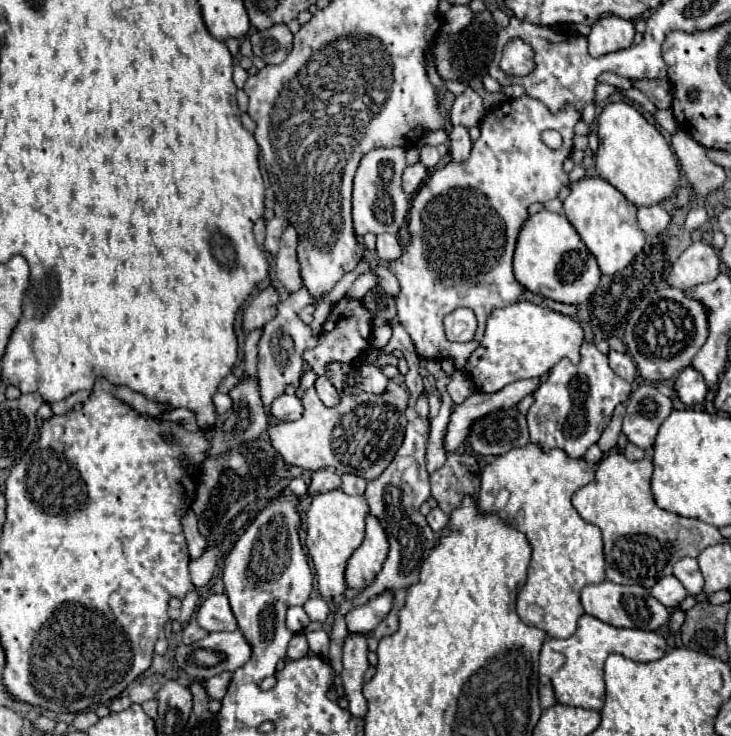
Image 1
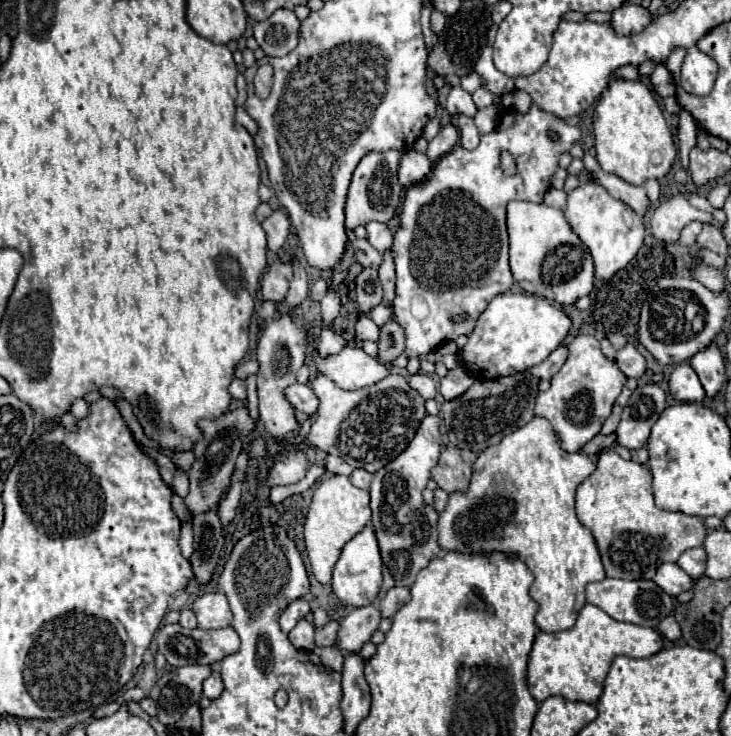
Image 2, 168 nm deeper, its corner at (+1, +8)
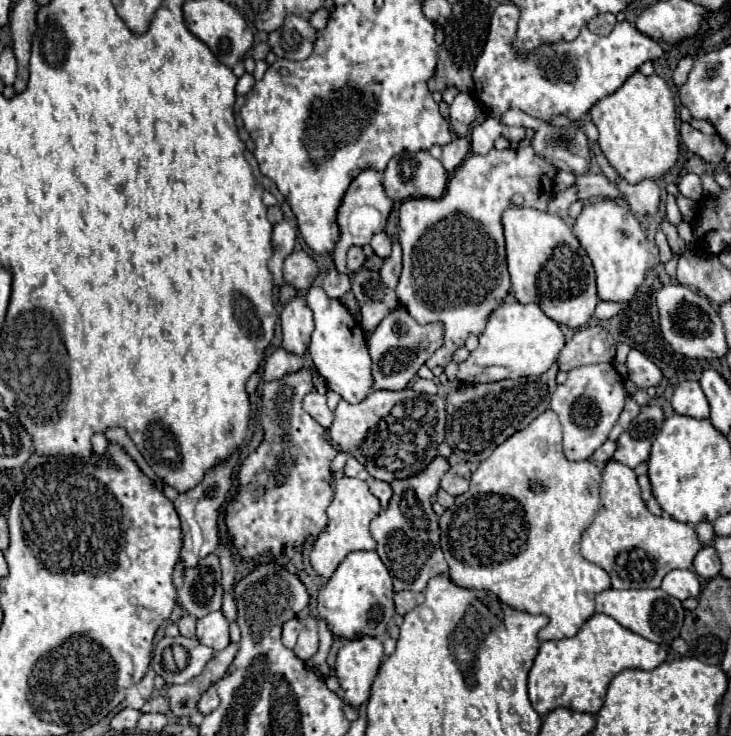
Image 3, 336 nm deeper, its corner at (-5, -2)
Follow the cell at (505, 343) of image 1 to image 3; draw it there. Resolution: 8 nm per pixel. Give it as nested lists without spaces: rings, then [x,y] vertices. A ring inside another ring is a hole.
[[[500,304],[488,318],[484,332],[480,334],[480,344],[470,352],[468,360],[460,364],[458,382],[478,384],[478,382],[498,382],[504,378],[524,378],[544,374],[558,358],[564,348],[566,338],[560,326],[550,320],[538,304]]]

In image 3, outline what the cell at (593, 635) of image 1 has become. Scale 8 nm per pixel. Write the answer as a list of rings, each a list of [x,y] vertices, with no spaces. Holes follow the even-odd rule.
[[[594,614],[574,638],[542,642],[534,666],[528,674],[530,702],[540,716],[546,716],[554,708],[596,714],[604,704],[604,694],[610,680],[618,672],[626,668],[654,670],[664,660],[666,652],[656,642],[650,642],[620,626],[608,614]]]

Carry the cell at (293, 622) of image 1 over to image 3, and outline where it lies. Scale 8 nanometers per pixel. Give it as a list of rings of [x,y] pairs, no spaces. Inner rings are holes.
[[[292,618],[288,620],[284,626],[282,626],[282,644],[286,648],[294,648],[296,640],[298,640],[298,632],[300,632],[300,620],[298,618]]]

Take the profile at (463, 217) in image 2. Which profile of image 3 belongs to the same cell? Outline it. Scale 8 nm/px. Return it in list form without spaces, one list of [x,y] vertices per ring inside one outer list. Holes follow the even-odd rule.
[[[532,146],[520,150],[490,150],[486,156],[470,154],[452,174],[442,198],[410,198],[404,200],[398,212],[398,240],[404,250],[402,274],[396,286],[398,302],[420,322],[442,322],[444,344],[426,362],[428,368],[446,366],[456,348],[464,346],[468,334],[482,334],[490,312],[502,304],[510,292],[510,274],[506,268],[506,250],[502,234],[502,212],[510,206],[546,210],[552,198],[552,182],[556,168],[544,162]]]

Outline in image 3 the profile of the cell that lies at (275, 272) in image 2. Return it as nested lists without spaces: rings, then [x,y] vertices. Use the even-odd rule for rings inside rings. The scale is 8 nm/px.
[[[298,250],[284,260],[284,280],[292,284],[296,290],[308,290],[316,276],[318,266],[308,252]]]

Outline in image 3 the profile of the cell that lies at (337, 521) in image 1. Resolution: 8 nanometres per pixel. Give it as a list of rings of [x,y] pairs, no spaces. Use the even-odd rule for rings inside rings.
[[[342,476],[336,486],[334,486],[334,500],[328,506],[328,528],[318,536],[318,540],[314,542],[312,554],[310,554],[310,562],[314,566],[314,570],[322,576],[322,578],[330,578],[334,574],[334,570],[338,568],[338,564],[356,550],[376,550],[376,542],[370,536],[370,522],[372,518],[376,518],[376,514],[380,514],[380,502],[378,498],[368,490],[368,484],[360,478],[348,478]]]

